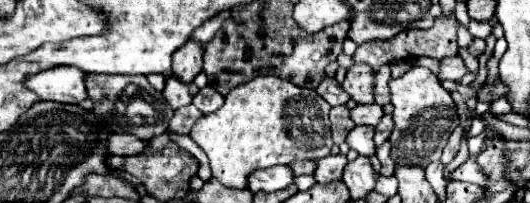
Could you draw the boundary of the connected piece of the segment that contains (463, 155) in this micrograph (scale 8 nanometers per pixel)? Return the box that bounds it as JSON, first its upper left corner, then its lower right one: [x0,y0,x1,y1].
[444,140,469,177]

